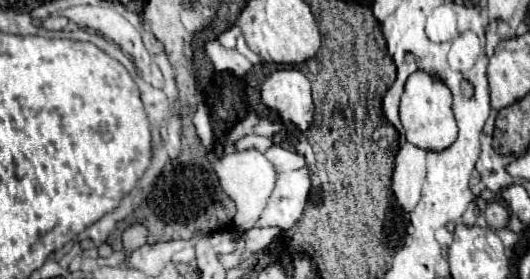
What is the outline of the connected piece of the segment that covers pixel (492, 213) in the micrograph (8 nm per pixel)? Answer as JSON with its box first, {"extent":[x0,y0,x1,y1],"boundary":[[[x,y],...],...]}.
{"extent":[485,202,509,230],"boundary":[[[489,202],[487,208],[485,208],[485,218],[487,218],[489,228],[501,230],[501,228],[505,228],[507,222],[509,222],[509,212],[507,212],[507,208],[501,206],[499,202]]]}

